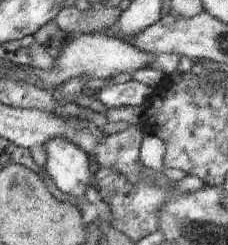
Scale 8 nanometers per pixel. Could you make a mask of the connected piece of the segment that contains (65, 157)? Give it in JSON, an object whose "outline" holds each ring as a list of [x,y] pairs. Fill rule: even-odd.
{"outline":[[[67,138],[51,139],[42,147],[48,155],[46,171],[56,187],[75,200],[86,199],[86,189],[93,183],[88,154]]]}

